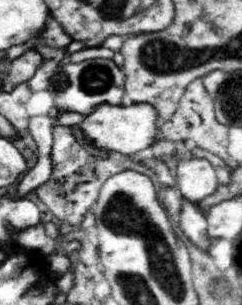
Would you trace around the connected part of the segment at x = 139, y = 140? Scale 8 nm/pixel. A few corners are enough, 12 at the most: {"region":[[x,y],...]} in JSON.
{"region":[[101,104],[81,136],[101,152],[135,156],[155,142],[149,104]]}

